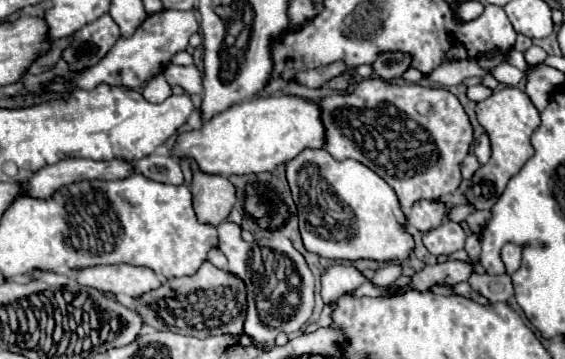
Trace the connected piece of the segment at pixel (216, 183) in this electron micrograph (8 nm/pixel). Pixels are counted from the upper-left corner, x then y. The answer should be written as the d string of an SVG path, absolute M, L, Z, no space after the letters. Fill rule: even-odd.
M193 169L193 211L199 223L221 225L227 221L235 205L235 187L231 181L219 175L207 175L199 169Z

